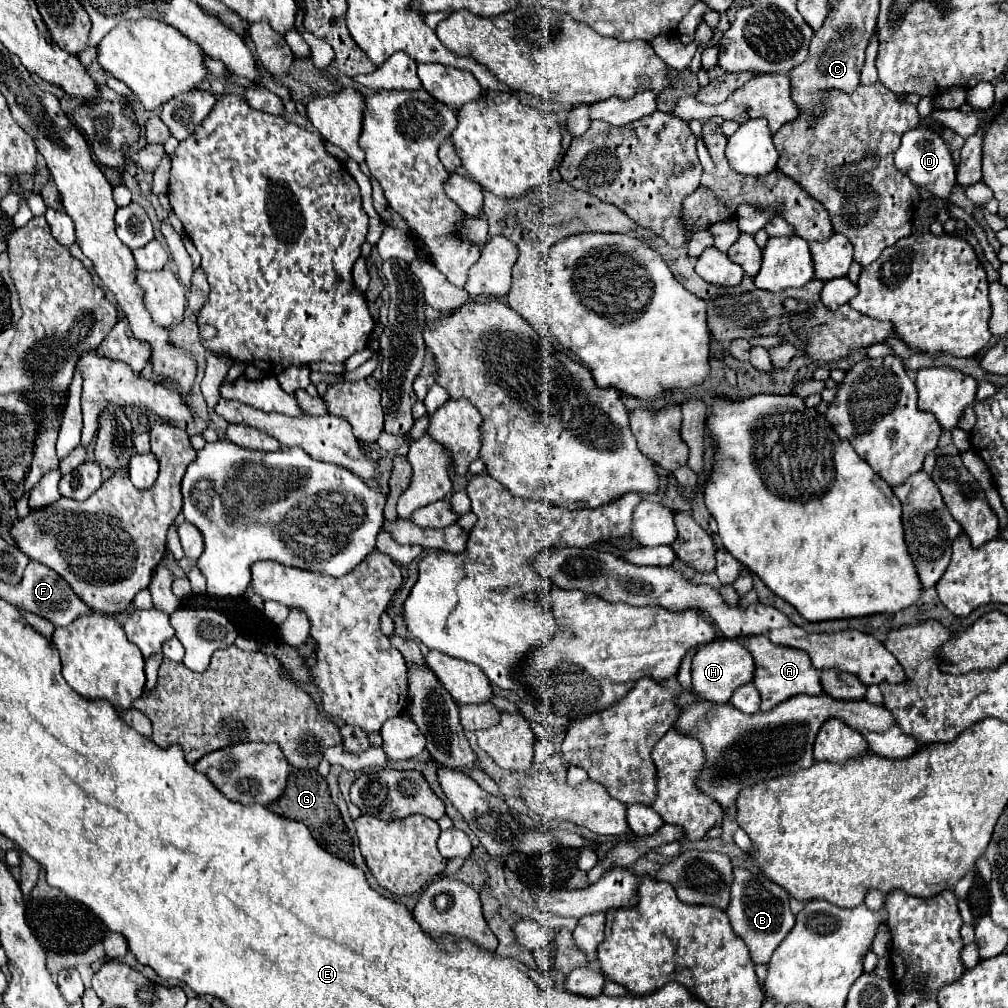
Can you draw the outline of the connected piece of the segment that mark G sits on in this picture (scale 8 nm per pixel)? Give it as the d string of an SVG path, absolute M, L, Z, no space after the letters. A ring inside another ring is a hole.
M292 770L284 794L276 802L272 802L268 808L272 812L284 816L284 818L292 818L292 820L298 820L298 822L306 824L308 830L312 832L314 840L326 852L334 854L336 858L348 860L348 862L354 860L354 854L352 854L352 838L348 834L348 828L346 828L346 824L344 824L344 820L342 820L336 804L330 800L330 792L328 792L326 780L316 770L298 770L298 772Z

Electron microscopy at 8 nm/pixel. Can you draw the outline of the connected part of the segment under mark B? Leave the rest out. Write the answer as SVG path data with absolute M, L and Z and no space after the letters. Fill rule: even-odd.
M734 868L732 900L726 914L730 918L736 936L740 936L746 942L754 964L768 964L772 952L778 948L778 944L786 938L786 934L794 926L794 914L790 912L788 906L788 892L778 884L770 882L768 878L752 874L750 870L744 868Z

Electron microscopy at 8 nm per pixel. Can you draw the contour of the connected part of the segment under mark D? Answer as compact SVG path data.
M918 126L918 128L906 130L902 134L900 146L894 152L894 164L916 186L930 188L930 192L934 192L938 198L948 198L952 186L956 184L956 166L952 162L952 154L950 154L946 142L940 138L940 134L936 130L930 130L926 126Z

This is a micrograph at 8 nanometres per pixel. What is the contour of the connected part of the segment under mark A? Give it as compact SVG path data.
M746 636L740 638L742 646L750 650L756 662L756 674L754 674L754 686L760 692L760 710L772 710L784 700L790 700L798 694L810 694L810 696L820 696L822 684L820 684L820 672L812 666L810 658L802 650L794 648L784 648L772 644L766 636Z

